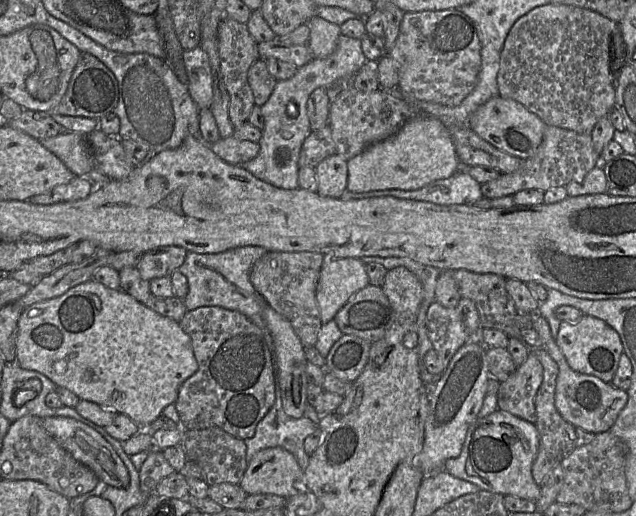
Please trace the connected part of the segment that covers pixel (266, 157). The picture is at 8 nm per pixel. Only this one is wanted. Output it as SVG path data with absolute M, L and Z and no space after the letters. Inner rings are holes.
M341 34L339 36L338 44L337 44L335 51L329 57L323 58L323 59L313 59L309 63L298 68L296 74L292 78L277 82L271 96L269 97L267 102L265 104L263 104L262 106L260 106L261 113L262 113L264 120L265 120L264 129L262 130L262 137L261 137L260 141L258 142L260 145L260 151L259 151L258 155L255 158L253 158L252 160L244 162L240 165L235 165L235 166L241 166L242 168L244 168L248 172L250 172L254 177L256 177L256 178L258 178L258 179L266 182L266 183L269 183L269 184L271 184L277 188L287 189L287 190L299 188L298 173L299 173L299 168L300 168L299 167L300 151L301 151L301 147L303 145L303 142L305 141L305 139L308 137L308 135L312 131L310 129L311 128L310 119L307 115L307 102L309 100L311 93L315 89L320 88L320 87L323 87L326 89L327 87L329 87L330 85L332 85L333 83L335 83L337 81L348 81L350 83L350 85L352 86L353 77L362 68L362 66L366 63L366 61L367 61L367 59L366 59L365 55L363 54L362 47L361 47L361 40L359 40L357 38L351 38L351 37L348 37L348 36ZM290 102L293 102L297 107L297 116L295 116L295 117L290 117L287 113L287 106Z

